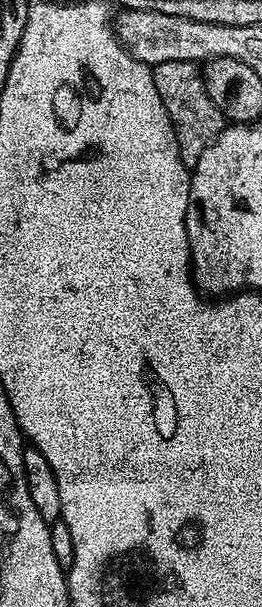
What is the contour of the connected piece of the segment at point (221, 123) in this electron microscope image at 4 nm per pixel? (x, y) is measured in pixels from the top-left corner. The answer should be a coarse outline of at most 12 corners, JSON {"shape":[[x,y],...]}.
{"shape":[[152,67],[188,167],[226,125],[201,67]]}

